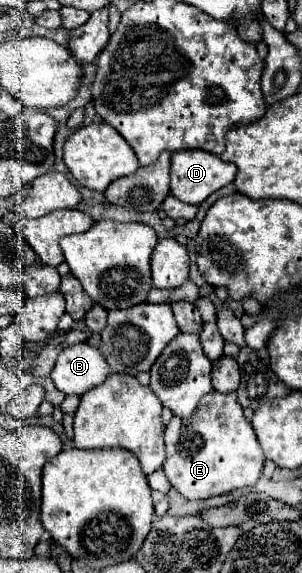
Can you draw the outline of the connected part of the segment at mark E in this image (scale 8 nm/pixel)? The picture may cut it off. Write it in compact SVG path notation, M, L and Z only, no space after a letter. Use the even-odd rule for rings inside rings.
M210 392L200 400L198 408L186 420L186 424L184 418L172 416L164 432L164 442L164 474L172 488L176 488L188 500L228 494L236 488L256 484L266 460L252 424L242 416L242 406L236 400L236 392Z

